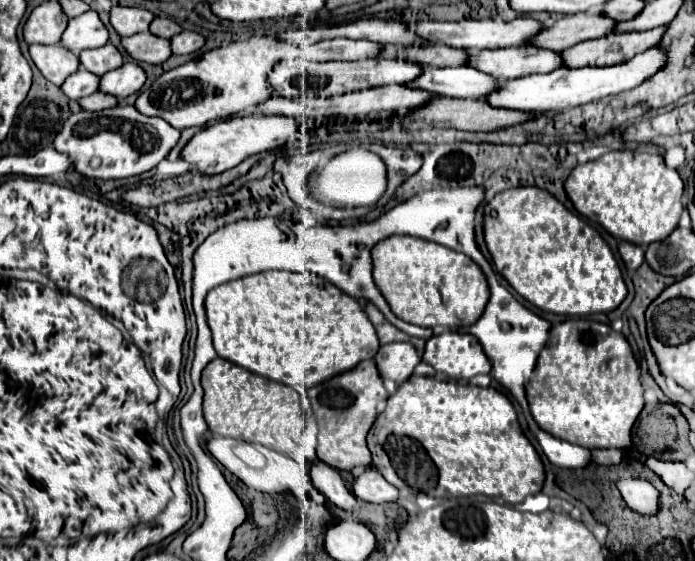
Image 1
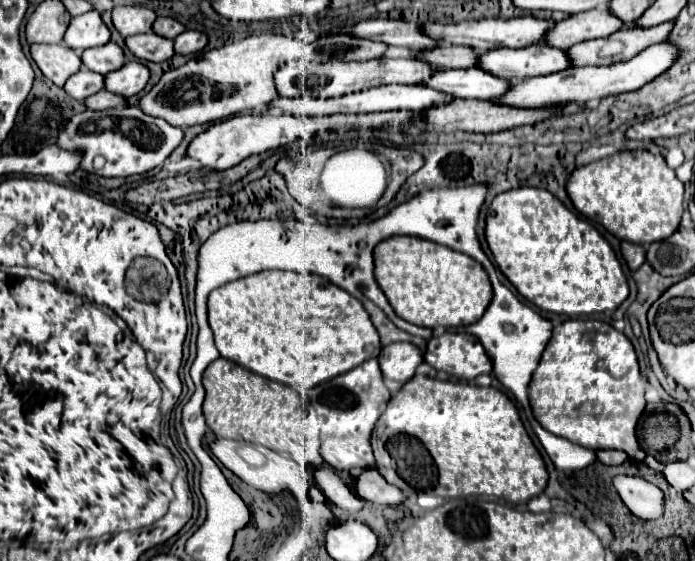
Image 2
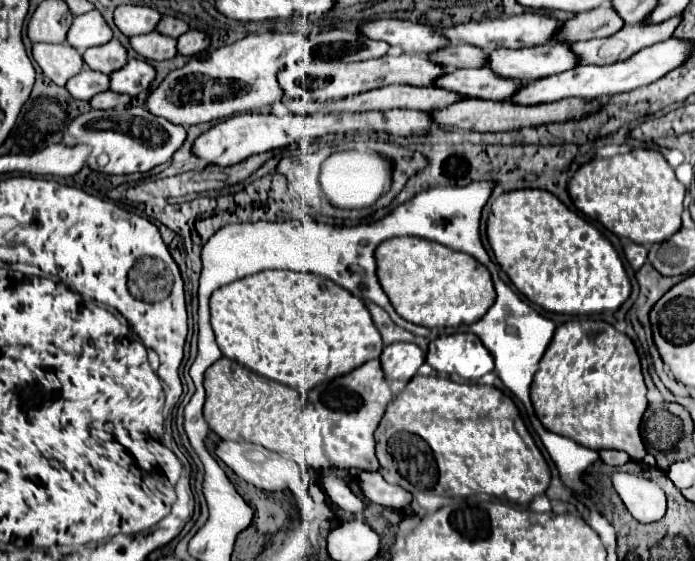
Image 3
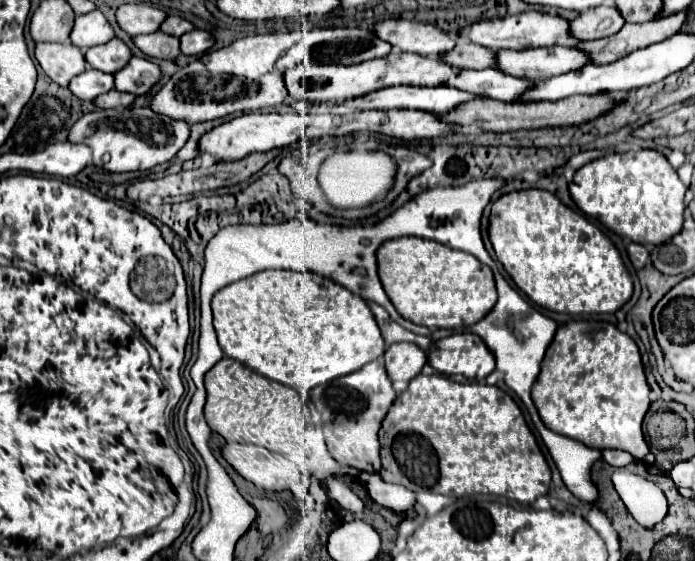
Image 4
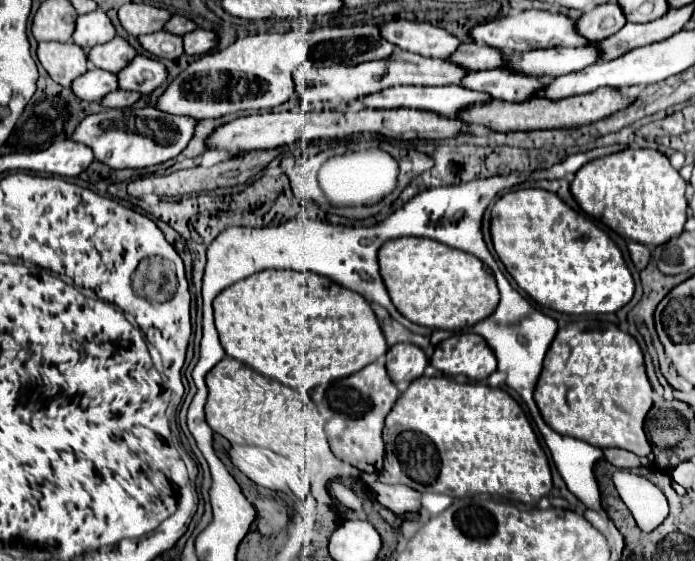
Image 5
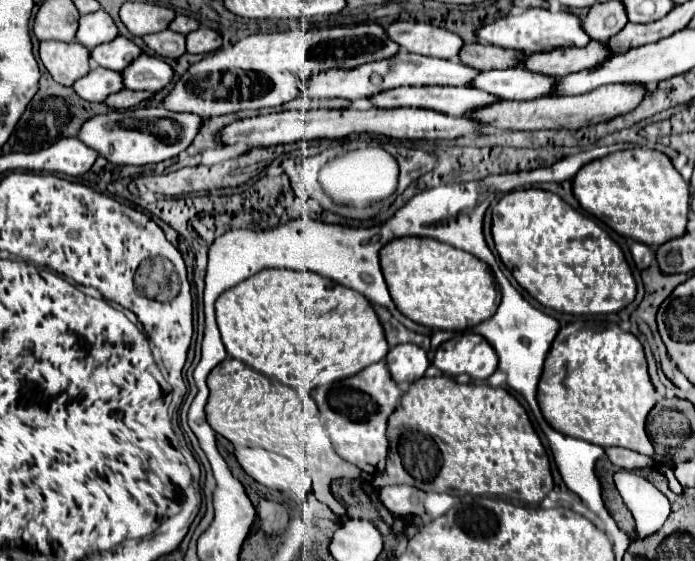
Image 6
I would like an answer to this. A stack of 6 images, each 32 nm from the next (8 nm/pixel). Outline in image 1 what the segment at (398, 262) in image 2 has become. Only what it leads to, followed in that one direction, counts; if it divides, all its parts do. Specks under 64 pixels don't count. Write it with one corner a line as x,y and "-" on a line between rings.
392,236
382,242
378,242
372,248
372,264
374,264
374,282
378,290
386,296
386,302
390,310
402,318
404,322
424,326
424,328
434,328
434,326
470,326
474,324
486,304
488,304
488,282
482,274
482,270
464,254
454,252
446,246
440,246
436,242
428,242
422,238
414,236

